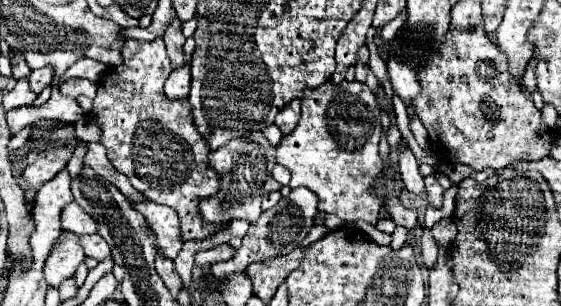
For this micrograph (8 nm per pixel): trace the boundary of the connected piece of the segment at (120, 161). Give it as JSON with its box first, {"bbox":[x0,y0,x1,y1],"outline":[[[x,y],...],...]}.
{"bbox":[91,39,229,241],"outline":[[[127,39],[123,59],[125,59],[123,65],[113,67],[109,75],[97,83],[97,97],[93,99],[93,111],[91,111],[91,119],[103,131],[101,143],[107,149],[107,157],[111,165],[119,173],[123,173],[131,181],[131,185],[139,193],[143,193],[149,201],[167,205],[177,211],[179,221],[181,221],[183,241],[213,237],[221,229],[227,229],[229,223],[205,223],[199,213],[199,203],[203,199],[217,195],[217,191],[221,189],[221,183],[219,183],[221,179],[207,161],[209,143],[199,135],[197,127],[193,125],[189,101],[187,99],[167,99],[167,95],[163,93],[163,83],[173,71],[169,57],[165,55],[163,39],[155,39],[155,41]]]}

